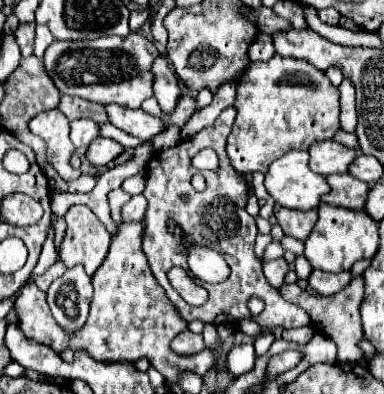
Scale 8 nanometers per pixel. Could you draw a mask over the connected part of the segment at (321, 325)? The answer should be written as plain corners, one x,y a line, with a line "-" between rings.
355,276
353,282
347,288
343,288
341,292
337,292
335,296
309,294
307,290
301,290
297,284
283,284
279,288
279,292
285,300
303,308
309,314
313,326
319,328
327,338
331,338
337,344
337,361
339,363
356,364
357,360
363,358
363,352
357,346
357,342
363,338
361,318
359,318
359,304
363,300
363,276

